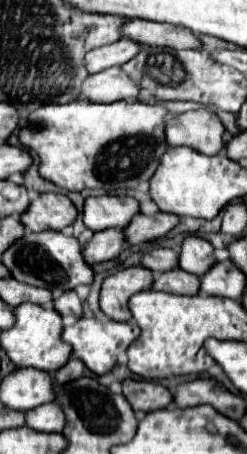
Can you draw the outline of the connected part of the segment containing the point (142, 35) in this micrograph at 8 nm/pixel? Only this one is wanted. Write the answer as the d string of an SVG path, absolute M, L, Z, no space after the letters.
M129 19L123 23L123 37L151 47L169 49L199 49L201 43L185 27L155 23L147 19Z

